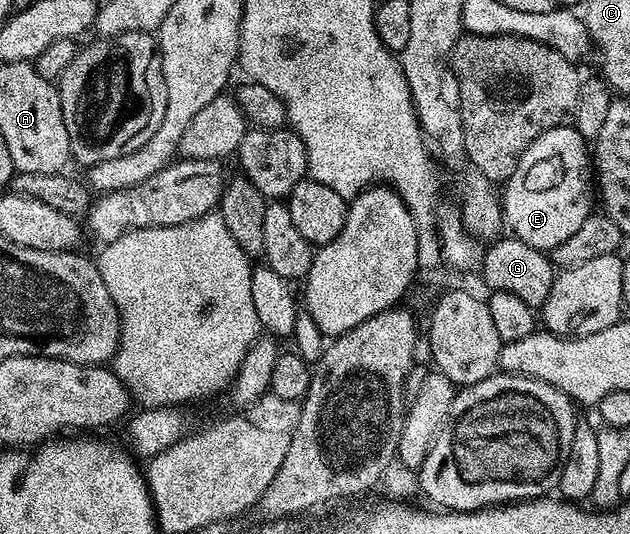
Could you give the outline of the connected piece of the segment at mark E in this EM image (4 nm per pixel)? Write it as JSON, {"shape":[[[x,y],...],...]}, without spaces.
{"shape":[[[572,123],[542,131],[542,135],[538,135],[538,139],[534,139],[530,147],[526,147],[526,151],[518,159],[518,167],[514,167],[503,189],[502,217],[507,228],[508,225],[512,228],[509,229],[511,236],[517,237],[522,243],[530,243],[530,247],[535,249],[556,249],[558,243],[574,235],[574,231],[578,231],[578,227],[582,227],[583,221],[594,211],[594,161],[590,156],[589,142]]]}

